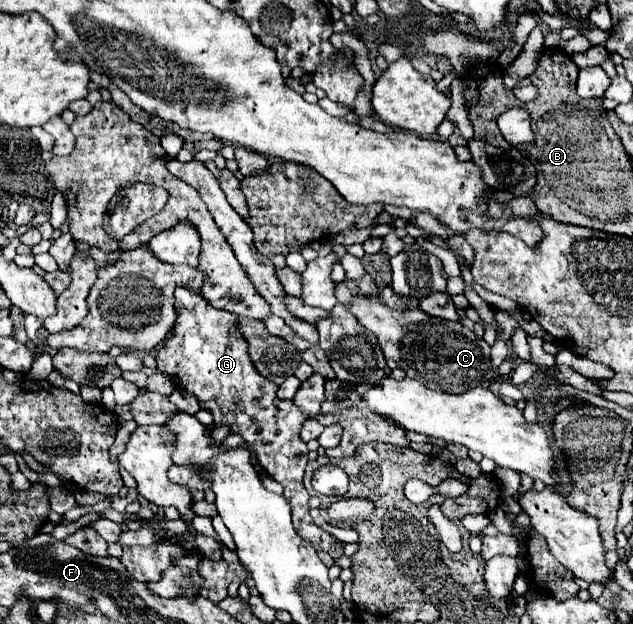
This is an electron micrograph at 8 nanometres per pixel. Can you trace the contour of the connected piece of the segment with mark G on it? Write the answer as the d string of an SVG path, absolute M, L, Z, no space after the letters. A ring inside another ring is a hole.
M180 286L180 304L176 304L176 324L172 336L156 354L158 368L172 376L184 390L192 392L200 406L214 414L216 424L230 424L232 432L240 434L258 454L260 466L270 478L284 486L284 498L292 508L296 532L316 550L328 552L332 558L342 556L340 542L318 528L308 514L308 492L302 484L308 464L308 448L300 438L304 416L292 402L276 396L276 384L256 372L248 360L248 340L238 328L238 316L228 310L212 308L202 294Z

